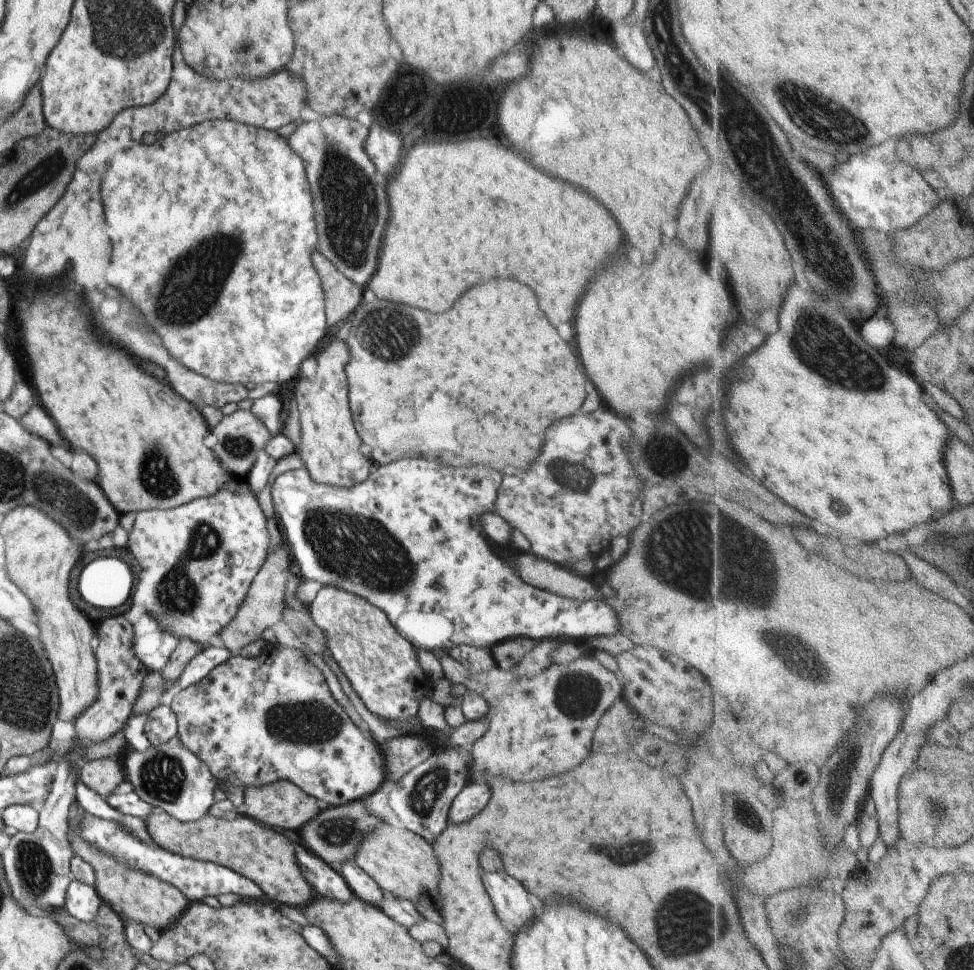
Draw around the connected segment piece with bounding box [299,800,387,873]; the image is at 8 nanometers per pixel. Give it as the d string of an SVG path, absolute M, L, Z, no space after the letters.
M356 800L349 804L337 805L321 810L319 814L310 820L304 827L301 828L299 834L302 840L306 842L306 846L314 852L323 862L326 862L337 873L340 866L348 860L354 860L354 854L360 848L362 838L374 830L378 824L386 824L386 820L372 816L366 806L364 800Z

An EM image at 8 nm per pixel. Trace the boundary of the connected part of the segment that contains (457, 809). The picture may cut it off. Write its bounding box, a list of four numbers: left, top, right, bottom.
[448,782,492,824]

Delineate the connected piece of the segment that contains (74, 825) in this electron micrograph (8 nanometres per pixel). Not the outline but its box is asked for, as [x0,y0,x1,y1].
[68,805,189,932]

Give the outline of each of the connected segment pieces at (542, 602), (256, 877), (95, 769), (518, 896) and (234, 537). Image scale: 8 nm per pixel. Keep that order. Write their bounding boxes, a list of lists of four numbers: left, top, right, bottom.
[[270,458,616,654],[144,811,318,908],[80,758,125,799],[481,869,540,934],[126,479,270,649]]

